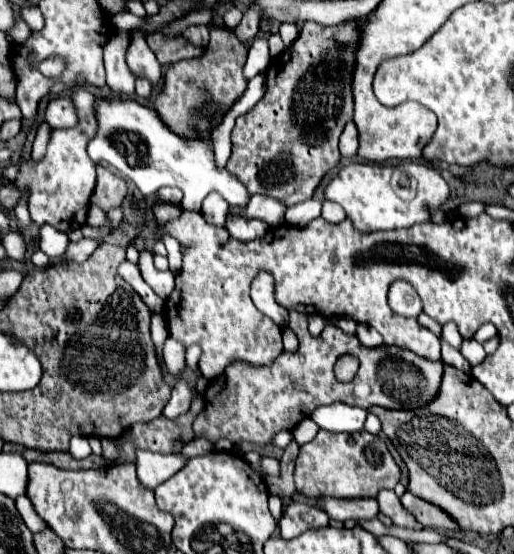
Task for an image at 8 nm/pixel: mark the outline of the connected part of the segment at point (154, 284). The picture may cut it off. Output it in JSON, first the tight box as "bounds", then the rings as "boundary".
{"bounds":[139,252,175,300],"boundary":[[[141,252],[139,256],[139,270],[145,276],[145,282],[155,290],[155,294],[163,300],[167,300],[171,296],[171,292],[175,290],[175,274],[171,270],[167,272],[159,272],[153,266],[153,254],[151,252]]]}

